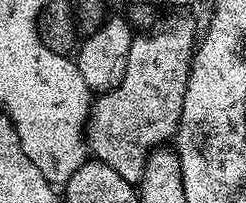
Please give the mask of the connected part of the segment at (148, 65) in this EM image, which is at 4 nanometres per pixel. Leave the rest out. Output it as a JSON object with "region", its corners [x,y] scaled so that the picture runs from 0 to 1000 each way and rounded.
{"region":[[[715,99],[646,158],[610,158],[598,177],[545,177],[520,246],[520,325],[488,424],[447,453],[419,453],[366,517],[366,576],[350,606],[346,700],[362,764],[423,798],[472,837],[496,877],[557,911],[585,857],[585,818],[638,729],[687,714],[724,665],[724,606],[748,522],[748,443],[772,379],[772,310],[789,300],[797,158],[772,99]]]}

